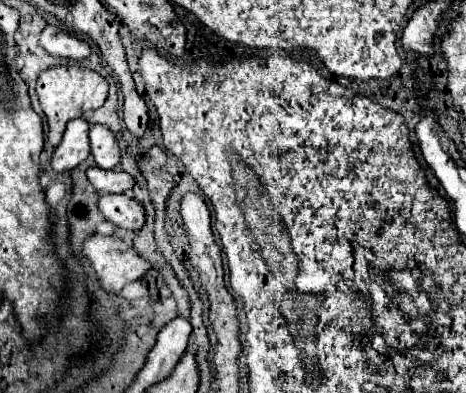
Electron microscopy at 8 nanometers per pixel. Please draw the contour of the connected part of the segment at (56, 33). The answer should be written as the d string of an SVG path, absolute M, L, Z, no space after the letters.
M48 25L42 35L40 35L40 45L56 57L68 57L74 61L82 61L86 57L90 57L92 49L86 41L78 39L76 35L56 27L56 25Z

